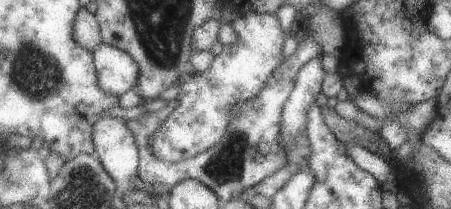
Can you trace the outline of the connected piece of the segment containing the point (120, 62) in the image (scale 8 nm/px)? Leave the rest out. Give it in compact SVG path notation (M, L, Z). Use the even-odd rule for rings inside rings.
M100 42L89 56L96 72L96 83L103 92L118 97L134 86L138 66L127 53Z

